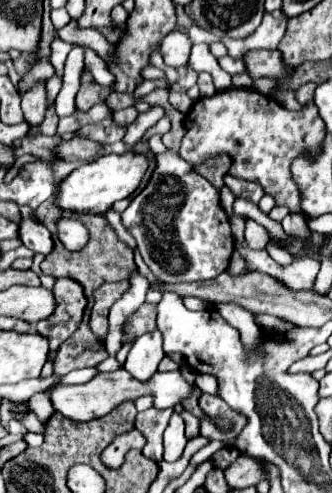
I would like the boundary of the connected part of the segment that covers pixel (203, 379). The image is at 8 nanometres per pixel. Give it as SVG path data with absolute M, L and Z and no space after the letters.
M197 374L195 384L197 384L197 388L199 388L201 392L205 392L205 394L215 394L215 396L219 394L217 378L215 378L215 376L211 376L211 374Z

